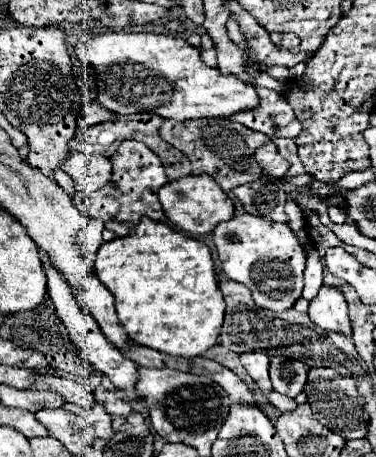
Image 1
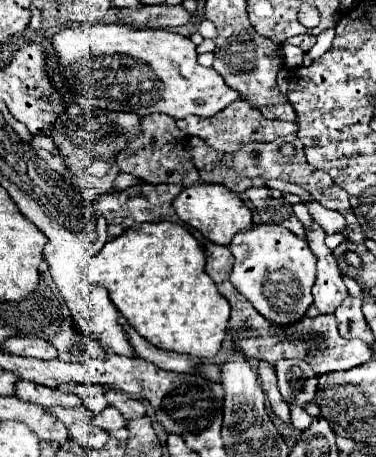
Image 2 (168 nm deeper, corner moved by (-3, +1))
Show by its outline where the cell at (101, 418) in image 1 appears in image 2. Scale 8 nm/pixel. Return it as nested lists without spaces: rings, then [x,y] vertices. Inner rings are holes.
[[[108,405],[108,409],[104,409],[102,413],[93,414],[92,423],[102,427],[110,437],[116,437],[116,439],[126,439],[128,437],[126,419],[112,405]]]

